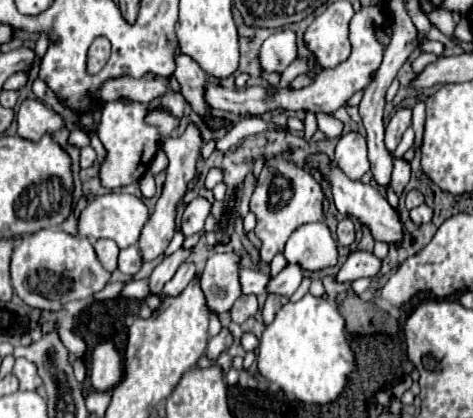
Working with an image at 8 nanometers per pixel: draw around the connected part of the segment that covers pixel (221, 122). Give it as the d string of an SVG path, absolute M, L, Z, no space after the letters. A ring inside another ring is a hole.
M176 55L176 73L174 77L180 83L180 93L184 99L190 103L192 111L198 113L198 117L212 129L230 129L232 121L224 117L212 117L210 115L210 105L204 99L204 83L206 83L206 73L194 63L188 55Z

